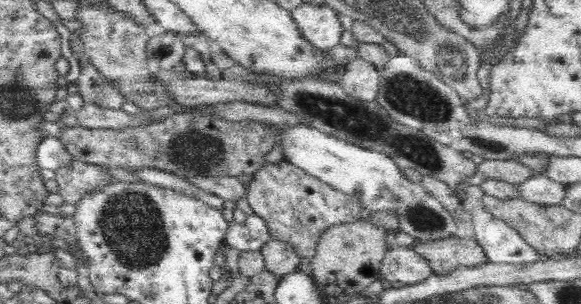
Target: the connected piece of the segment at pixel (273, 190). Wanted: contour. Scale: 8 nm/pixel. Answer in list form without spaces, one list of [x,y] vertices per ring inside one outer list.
[[[283,160],[278,164],[270,163],[253,176],[249,182],[247,201],[256,214],[268,220],[274,239],[292,243],[300,256],[310,259],[315,256],[318,241],[326,230],[331,229],[333,226],[362,220],[360,210],[362,210],[363,206],[358,198],[332,188],[332,186],[322,182],[313,174],[289,163],[287,160]]]

